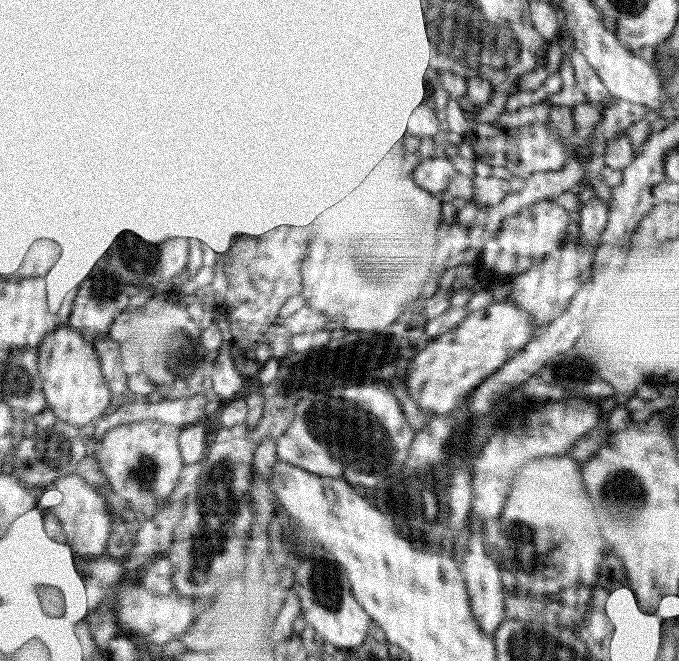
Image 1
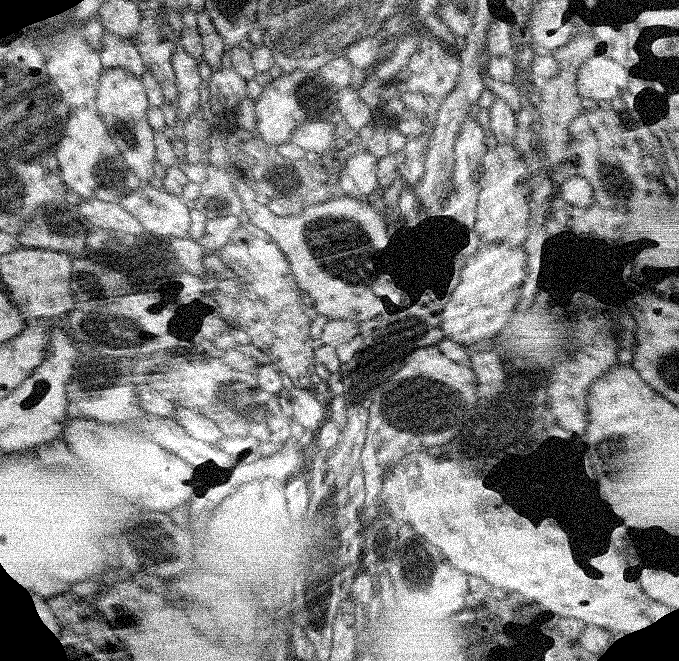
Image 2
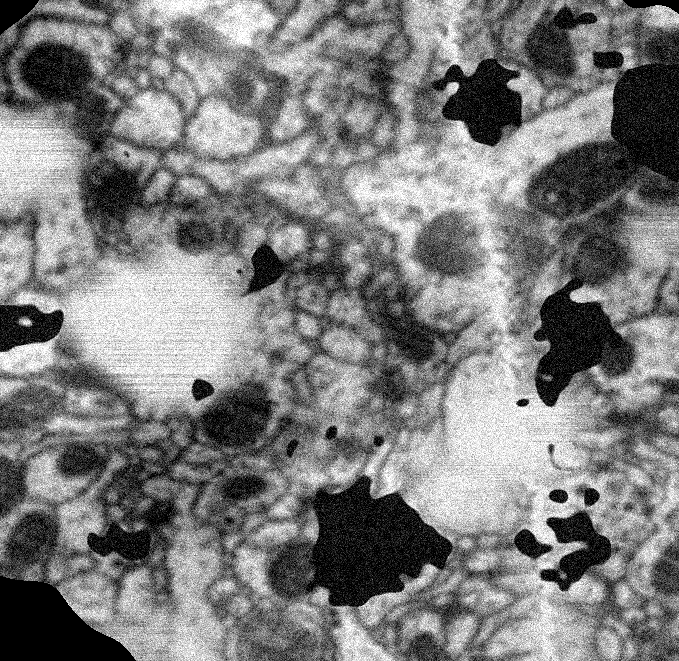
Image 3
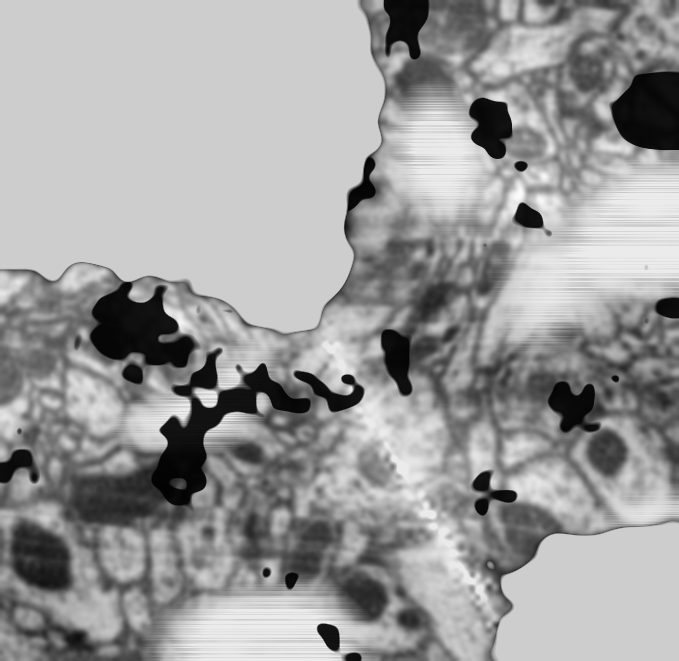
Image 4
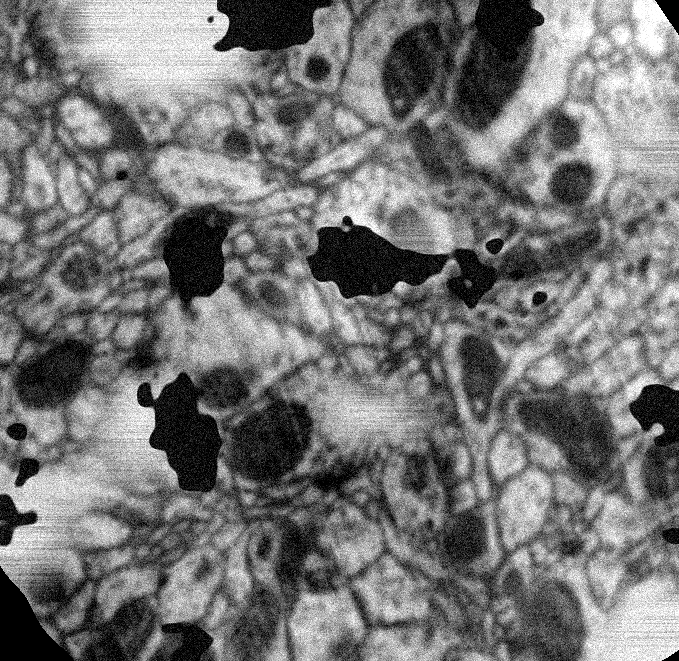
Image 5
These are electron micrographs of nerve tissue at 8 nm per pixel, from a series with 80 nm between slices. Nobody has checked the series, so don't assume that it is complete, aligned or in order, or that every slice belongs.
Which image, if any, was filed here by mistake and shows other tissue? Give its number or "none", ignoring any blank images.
none

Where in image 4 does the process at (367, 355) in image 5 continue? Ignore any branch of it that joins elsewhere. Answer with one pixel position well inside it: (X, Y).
(304, 366)

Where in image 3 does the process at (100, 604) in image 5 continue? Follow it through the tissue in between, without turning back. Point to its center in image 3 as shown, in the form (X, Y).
(82, 520)

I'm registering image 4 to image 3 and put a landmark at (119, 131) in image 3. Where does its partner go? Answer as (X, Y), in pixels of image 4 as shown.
(72, 366)

